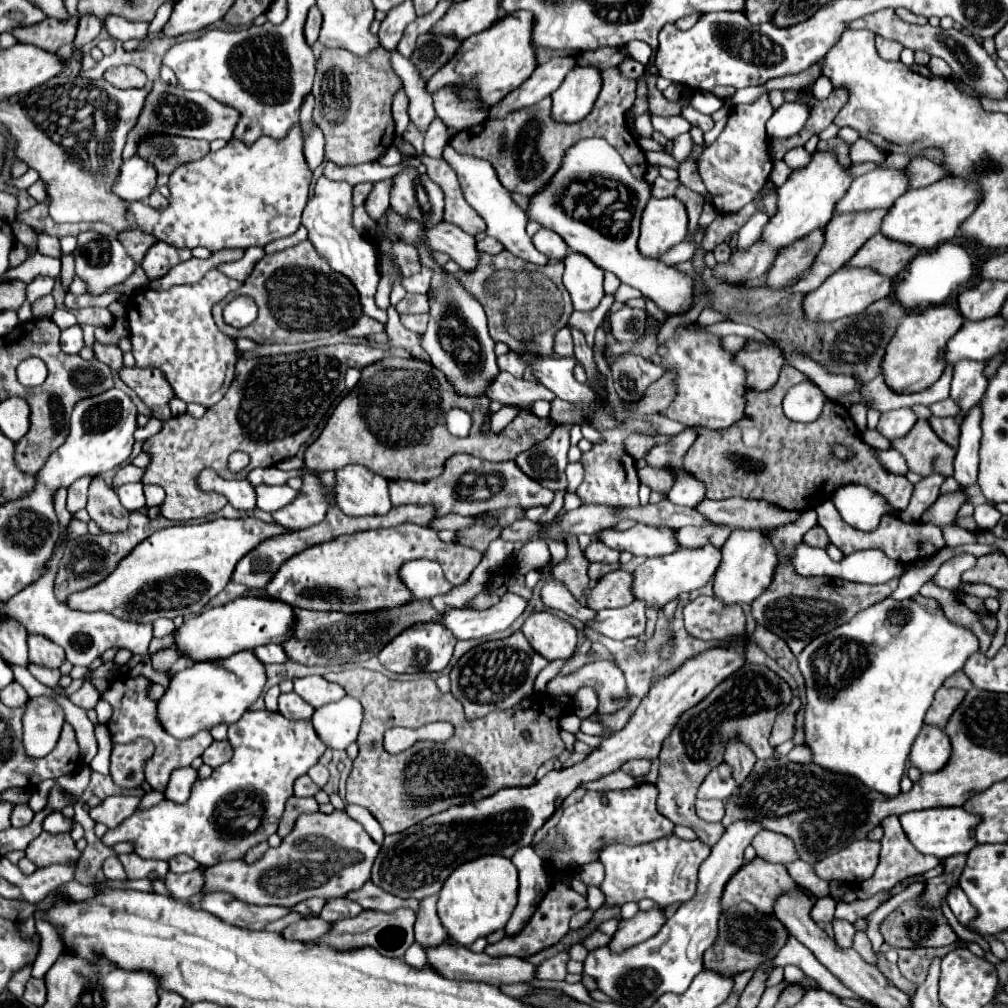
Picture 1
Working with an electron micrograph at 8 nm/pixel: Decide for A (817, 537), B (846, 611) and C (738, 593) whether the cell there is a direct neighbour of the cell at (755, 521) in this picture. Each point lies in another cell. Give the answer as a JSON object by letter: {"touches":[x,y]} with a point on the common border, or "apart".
{"A":"apart","B":{"touches":[781,524]},"C":{"touches":[745,528]}}

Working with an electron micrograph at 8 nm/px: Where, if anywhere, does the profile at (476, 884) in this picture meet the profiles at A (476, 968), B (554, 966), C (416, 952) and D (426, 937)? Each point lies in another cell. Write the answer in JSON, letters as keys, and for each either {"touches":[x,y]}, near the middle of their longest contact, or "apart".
{"A":{"touches":[460,944]},"B":"apart","C":"apart","D":{"touches":[439,918]}}

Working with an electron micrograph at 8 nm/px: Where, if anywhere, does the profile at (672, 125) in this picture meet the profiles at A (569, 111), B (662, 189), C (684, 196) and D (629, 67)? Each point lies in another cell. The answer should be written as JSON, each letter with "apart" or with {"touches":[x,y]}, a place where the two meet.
{"A":"apart","B":"apart","C":"apart","D":"apart"}

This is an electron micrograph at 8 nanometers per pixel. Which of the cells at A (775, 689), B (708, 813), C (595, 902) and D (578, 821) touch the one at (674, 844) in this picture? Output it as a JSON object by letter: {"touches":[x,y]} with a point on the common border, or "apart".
{"A":{"touches":[703,842]},"B":"apart","C":{"touches":[603,894]},"D":{"touches":[632,845]}}

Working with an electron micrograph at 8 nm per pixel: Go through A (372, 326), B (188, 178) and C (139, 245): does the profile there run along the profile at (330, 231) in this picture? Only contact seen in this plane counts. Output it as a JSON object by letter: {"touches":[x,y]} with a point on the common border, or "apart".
{"A":{"touches":[374,318]},"B":{"touches":[302,211]},"C":"apart"}

